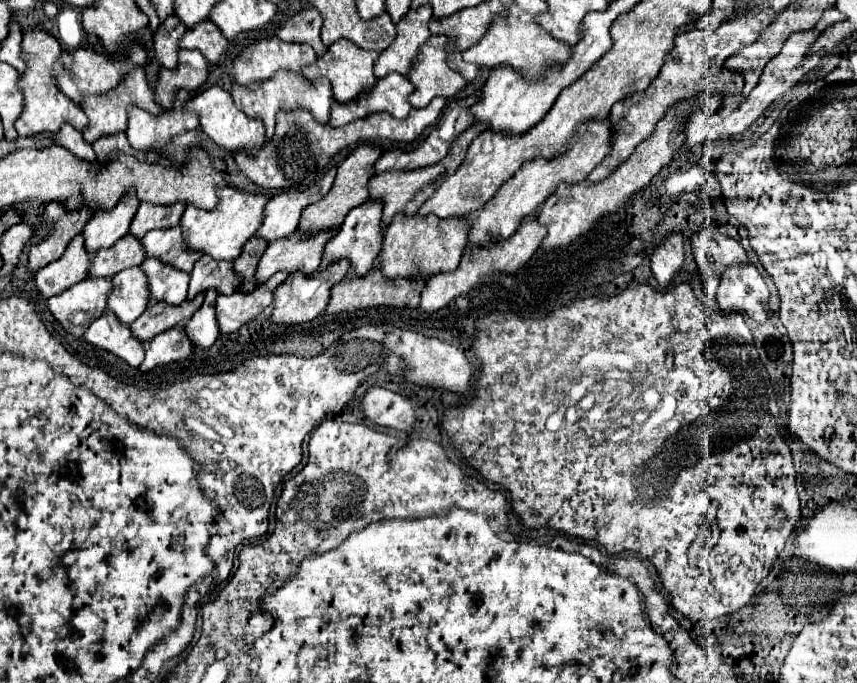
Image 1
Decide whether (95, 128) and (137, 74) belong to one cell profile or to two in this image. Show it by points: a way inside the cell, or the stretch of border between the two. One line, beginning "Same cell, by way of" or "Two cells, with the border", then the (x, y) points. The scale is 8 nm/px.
Same cell, by way of (107, 105)

